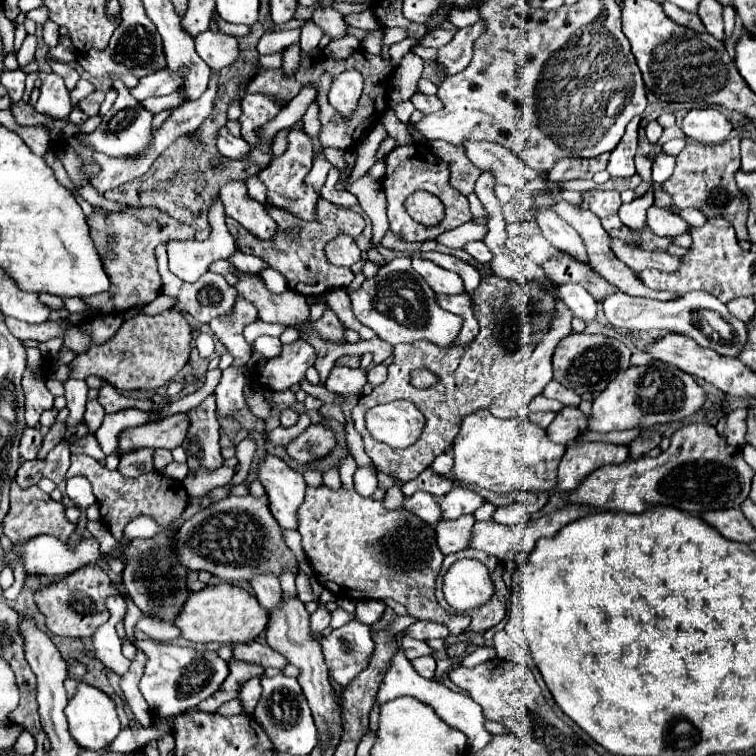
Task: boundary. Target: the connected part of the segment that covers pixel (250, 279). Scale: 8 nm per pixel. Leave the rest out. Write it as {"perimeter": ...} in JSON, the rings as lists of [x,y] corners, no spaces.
{"perimeter":[[[235,270],[237,284],[235,290],[245,300],[251,300],[259,310],[259,318],[265,322],[279,322],[283,326],[299,326],[307,322],[309,306],[307,298],[299,296],[299,292],[285,290],[283,294],[275,294],[265,286],[261,274],[249,274],[243,270]]]}

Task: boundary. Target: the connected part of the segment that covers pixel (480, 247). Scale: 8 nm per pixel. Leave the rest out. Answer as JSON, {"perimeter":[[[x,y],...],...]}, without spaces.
{"perimeter":[[[467,242],[465,246],[463,246],[463,250],[467,252],[467,254],[471,254],[477,262],[491,262],[491,252],[487,250],[487,246],[483,244],[483,242]]]}

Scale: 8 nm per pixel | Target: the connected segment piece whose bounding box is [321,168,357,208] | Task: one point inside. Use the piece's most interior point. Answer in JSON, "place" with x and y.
{"place":[330,192]}

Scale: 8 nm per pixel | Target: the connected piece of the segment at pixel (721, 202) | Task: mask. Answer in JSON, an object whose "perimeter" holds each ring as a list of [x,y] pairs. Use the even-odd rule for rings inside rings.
{"perimeter":[[[739,138],[721,144],[687,144],[675,158],[673,174],[661,184],[675,208],[697,208],[707,218],[725,218],[733,224],[737,240],[747,240],[747,198],[737,188],[733,174],[739,170]]]}

